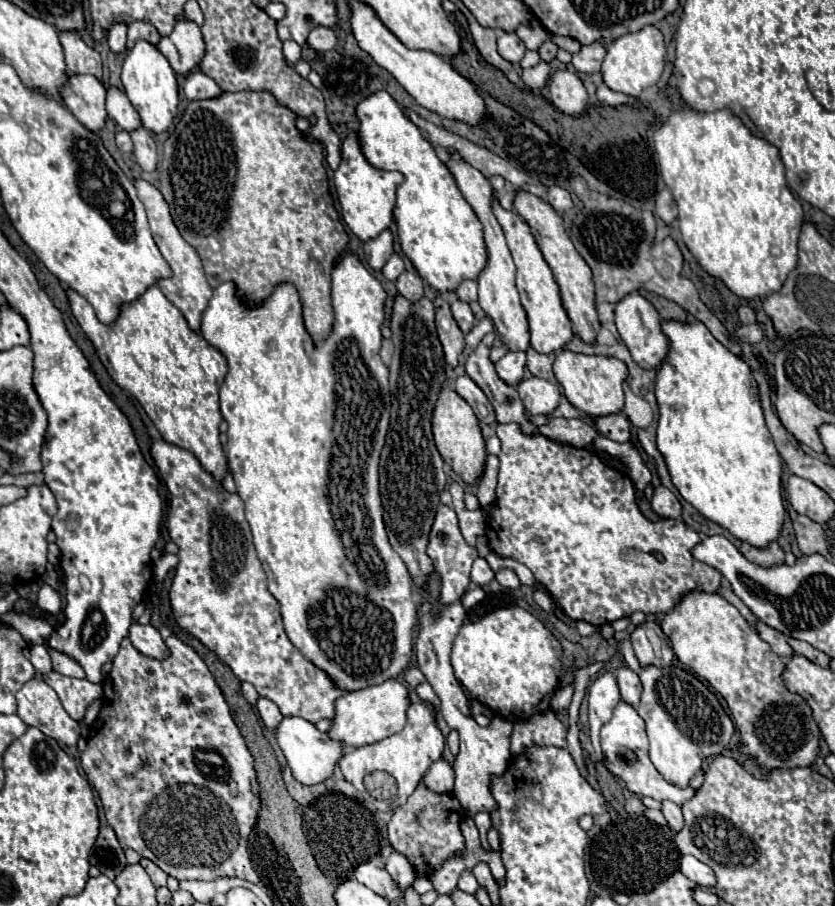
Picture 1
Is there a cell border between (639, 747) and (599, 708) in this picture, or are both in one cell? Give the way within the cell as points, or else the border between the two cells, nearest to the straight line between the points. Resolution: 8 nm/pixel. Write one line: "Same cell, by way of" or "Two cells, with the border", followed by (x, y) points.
Two cells, with the border (604, 764), (603, 750), (601, 749), (601, 727), (603, 727), (605, 723), (608, 723), (611, 720), (615, 707), (622, 700)

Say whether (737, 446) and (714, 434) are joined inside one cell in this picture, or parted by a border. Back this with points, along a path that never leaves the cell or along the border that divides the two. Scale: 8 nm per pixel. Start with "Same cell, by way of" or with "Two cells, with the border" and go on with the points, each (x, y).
Same cell, by way of (726, 435)

